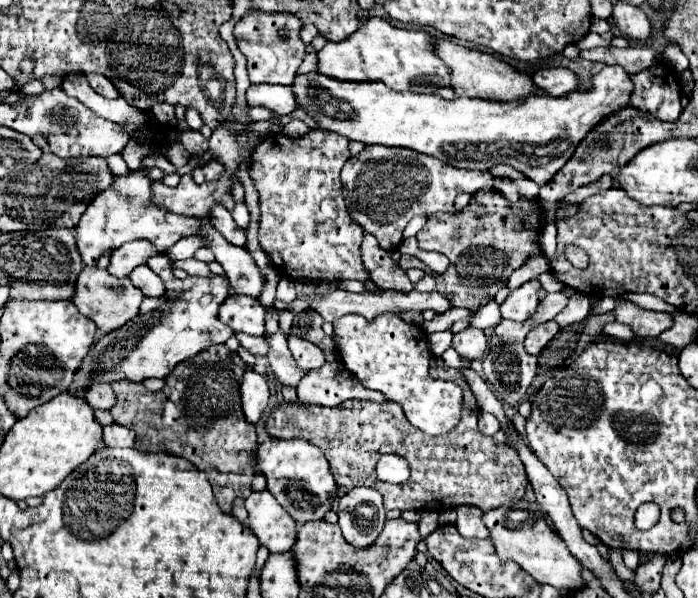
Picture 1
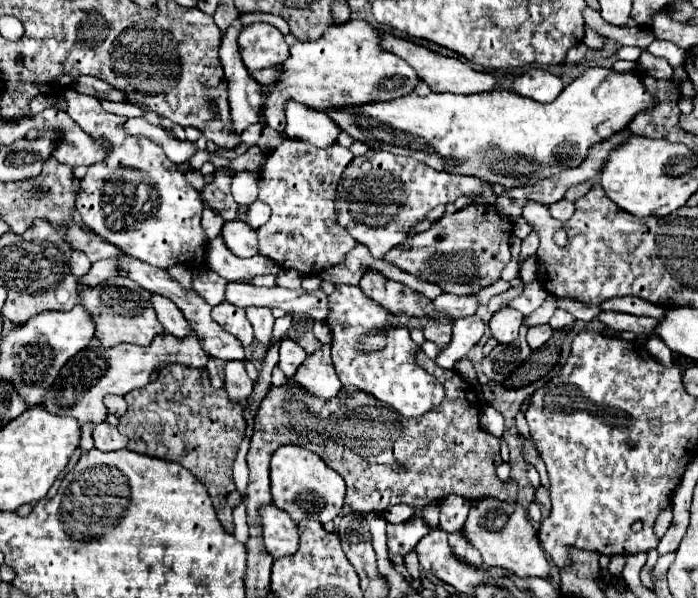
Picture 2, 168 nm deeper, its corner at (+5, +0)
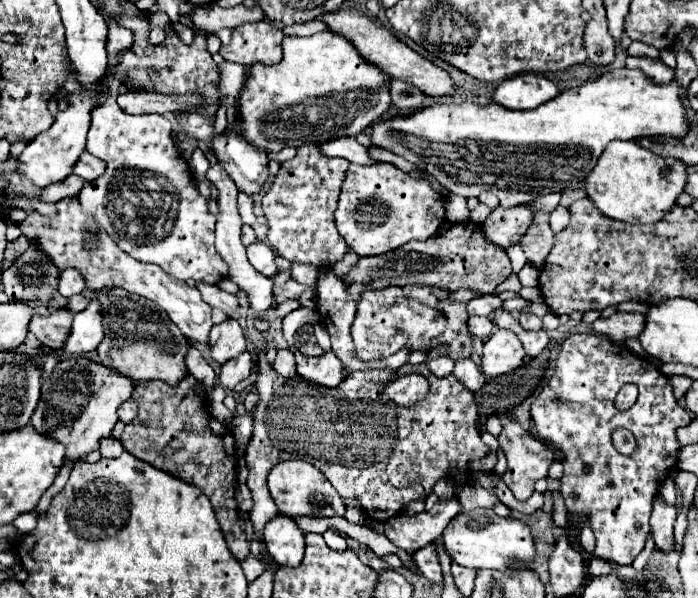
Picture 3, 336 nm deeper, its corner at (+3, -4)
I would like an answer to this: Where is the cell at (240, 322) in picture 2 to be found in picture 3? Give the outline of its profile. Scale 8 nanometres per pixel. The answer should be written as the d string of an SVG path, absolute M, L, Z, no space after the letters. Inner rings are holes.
M225 320L211 328L207 346L211 348L211 358L217 364L225 364L245 352L245 332L237 320Z

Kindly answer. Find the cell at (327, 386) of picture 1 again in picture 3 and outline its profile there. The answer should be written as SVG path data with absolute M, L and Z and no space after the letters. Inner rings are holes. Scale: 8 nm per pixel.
M331 350L319 358L307 358L297 352L295 358L297 374L303 376L305 380L317 382L327 388L335 388L345 378L345 368L341 368L341 360Z

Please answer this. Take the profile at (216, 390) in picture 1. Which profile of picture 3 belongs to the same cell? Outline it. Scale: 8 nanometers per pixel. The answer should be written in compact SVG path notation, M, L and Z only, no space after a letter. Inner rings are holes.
M189 374L181 380L177 388L165 382L145 382L137 384L133 390L133 400L139 404L137 420L129 422L123 430L121 444L135 458L203 490L211 500L215 516L221 524L223 536L231 554L243 562L249 556L249 538L239 526L239 510L235 502L237 486L237 448L233 434L227 426L217 422L207 412L205 398L193 394L193 384L197 380Z

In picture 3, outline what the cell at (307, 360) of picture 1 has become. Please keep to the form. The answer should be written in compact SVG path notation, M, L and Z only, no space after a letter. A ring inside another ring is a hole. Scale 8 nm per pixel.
M277 350L273 368L277 374L285 376L285 378L293 378L295 376L295 356L291 350Z

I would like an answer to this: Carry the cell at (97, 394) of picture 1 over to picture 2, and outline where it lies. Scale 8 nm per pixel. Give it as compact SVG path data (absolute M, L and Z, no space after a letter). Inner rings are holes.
M105 396L103 398L103 404L107 406L107 410L111 412L111 414L115 414L115 416L123 416L125 414L125 410L127 410L127 404L125 404L125 400L123 400L123 396Z

